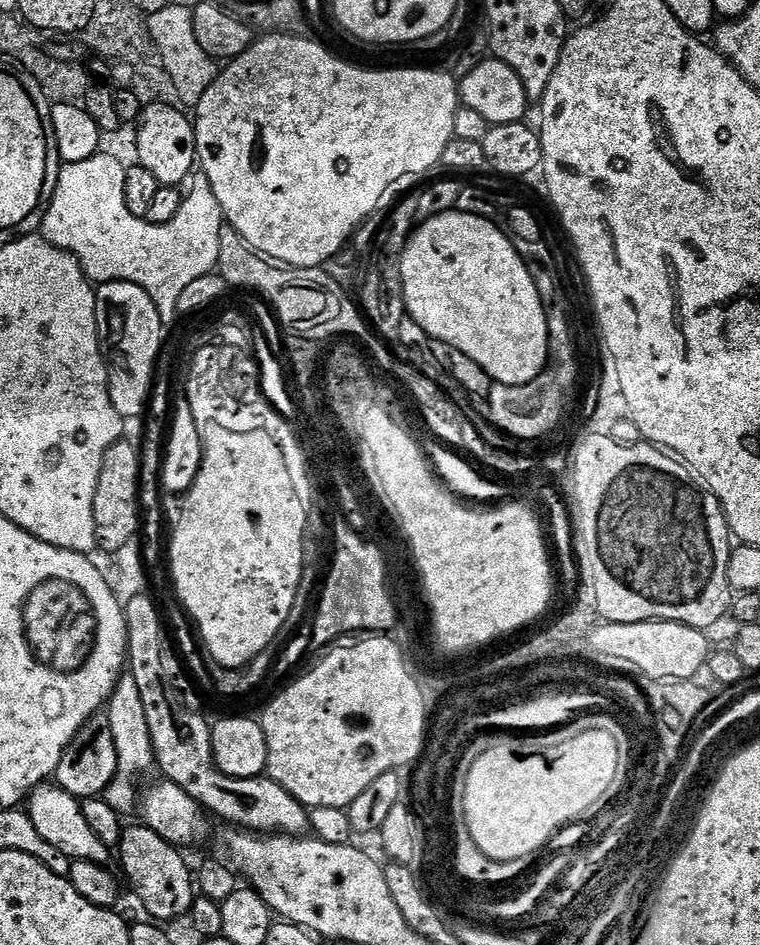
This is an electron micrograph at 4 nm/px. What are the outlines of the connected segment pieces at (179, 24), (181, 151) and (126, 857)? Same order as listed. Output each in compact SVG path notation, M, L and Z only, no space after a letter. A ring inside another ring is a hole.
M170 2L162 10L151 13L146 21L149 34L161 51L165 68L170 72L174 85L178 89L181 105L195 106L202 98L202 94L206 94L206 90L210 90L210 86L215 82L218 64L209 52L202 50L202 46L198 46L198 37L194 34L192 8L189 5Z
M150 104L138 120L140 133L134 136L134 152L140 155L138 164L150 170L161 186L183 185L183 180L193 175L198 164L195 123L180 112L181 109L174 105Z
M145 824L127 825L116 847L116 854L118 860L120 856L131 890L152 915L149 917L158 922L169 922L190 912L196 897L194 876L183 858L184 854L177 847Z

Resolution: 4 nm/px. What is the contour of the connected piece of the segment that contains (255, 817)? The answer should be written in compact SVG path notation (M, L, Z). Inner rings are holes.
M168 744L168 756L164 756L164 748L155 752L155 767L160 768L160 776L165 780L172 780L178 786L184 788L200 804L202 809L211 811L216 816L221 816L228 825L235 826L240 830L249 830L261 834L283 834L286 836L303 837L309 831L308 814L305 808L289 794L278 782L268 779L267 775L255 776L254 778L230 778L222 774L217 768L212 757L212 744ZM228 804L240 804L232 812Z

